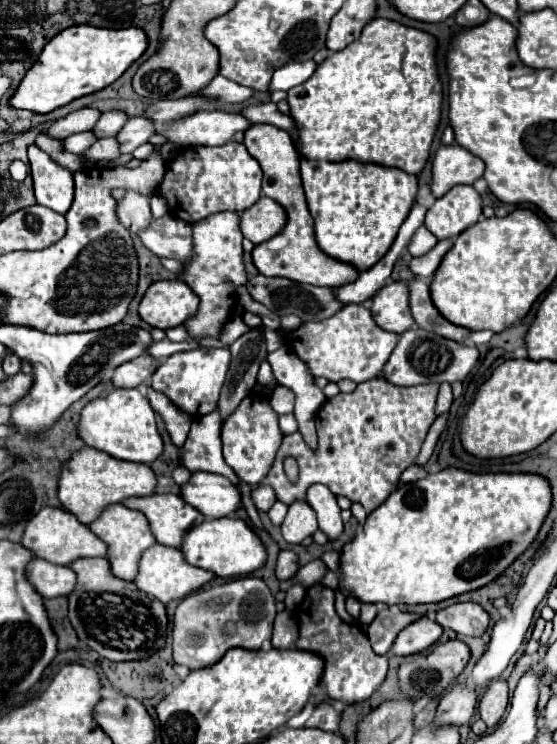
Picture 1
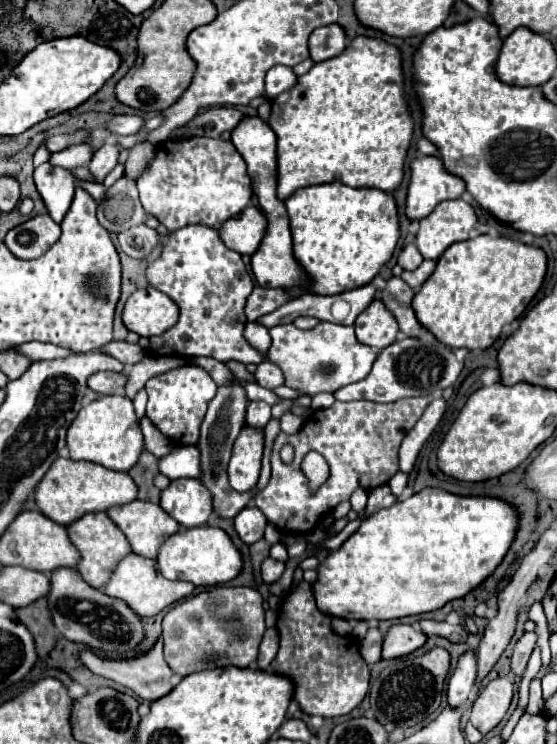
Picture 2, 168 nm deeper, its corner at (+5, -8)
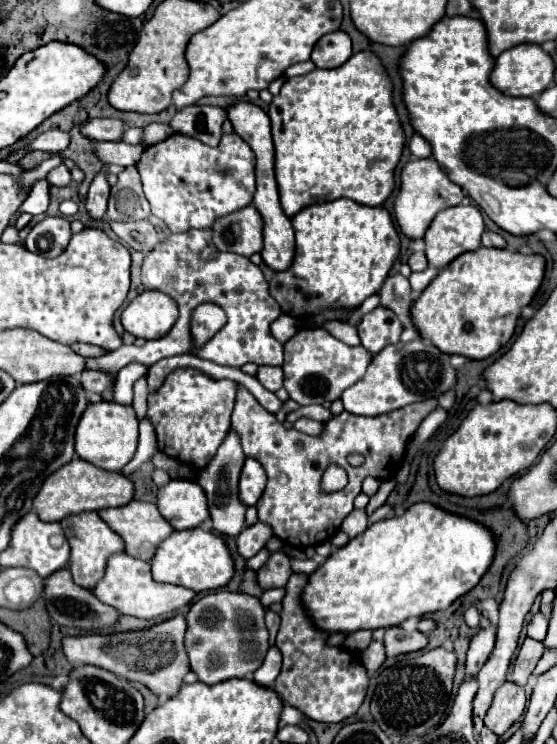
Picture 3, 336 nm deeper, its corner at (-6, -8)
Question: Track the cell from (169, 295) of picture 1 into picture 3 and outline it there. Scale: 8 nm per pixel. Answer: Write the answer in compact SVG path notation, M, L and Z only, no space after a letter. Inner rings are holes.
M144 290L122 312L122 326L136 338L162 338L178 320L178 304L160 290Z

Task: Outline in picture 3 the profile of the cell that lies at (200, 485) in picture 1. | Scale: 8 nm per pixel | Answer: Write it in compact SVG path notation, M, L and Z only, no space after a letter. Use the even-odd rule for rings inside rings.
M170 480L158 490L158 510L174 526L188 530L210 518L204 488L196 480Z

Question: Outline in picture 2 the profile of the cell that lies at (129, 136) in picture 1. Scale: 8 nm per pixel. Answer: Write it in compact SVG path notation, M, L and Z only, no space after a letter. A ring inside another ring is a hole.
M115 142L103 144L103 148L99 148L93 154L93 162L89 162L89 172L93 174L95 182L103 182L105 176L117 166L117 156L119 156L119 146Z

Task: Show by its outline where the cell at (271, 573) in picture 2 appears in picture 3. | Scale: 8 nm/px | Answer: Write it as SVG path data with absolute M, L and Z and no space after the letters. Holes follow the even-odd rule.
M274 552L270 556L270 560L258 570L258 584L264 590L282 588L282 586L286 586L290 574L292 574L290 558L284 552Z

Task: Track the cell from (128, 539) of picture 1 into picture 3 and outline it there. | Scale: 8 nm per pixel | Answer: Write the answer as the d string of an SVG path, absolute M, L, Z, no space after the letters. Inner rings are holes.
M82 512L76 516L68 516L62 520L62 528L64 528L64 534L72 548L72 556L70 556L70 564L68 564L72 578L82 588L92 590L98 584L100 576L104 576L108 558L112 554L124 552L124 540L120 538L120 534L112 532L110 526L106 526L106 522L100 518L98 512Z

